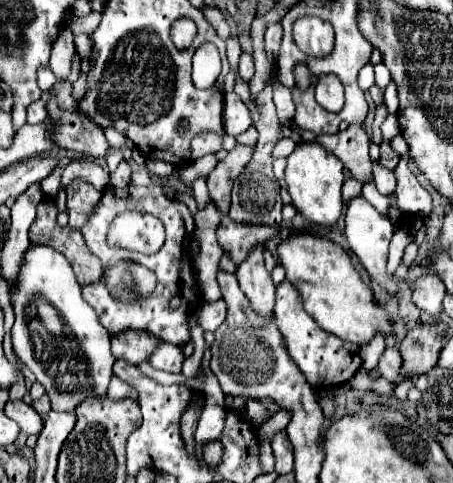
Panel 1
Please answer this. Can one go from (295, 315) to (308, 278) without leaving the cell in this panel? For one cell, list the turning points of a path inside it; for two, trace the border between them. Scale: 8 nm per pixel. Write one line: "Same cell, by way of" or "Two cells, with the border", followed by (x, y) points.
Two cells, with the border (285, 280), (296, 286), (296, 289), (300, 292), (301, 300), (304, 302), (304, 309), (321, 327)

